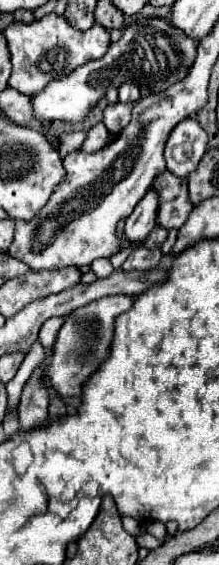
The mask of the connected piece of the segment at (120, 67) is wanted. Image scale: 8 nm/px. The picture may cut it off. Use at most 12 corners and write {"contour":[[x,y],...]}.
{"contour":[[142,17],[34,95],[38,121],[82,125],[108,87],[164,93],[198,41]]}

